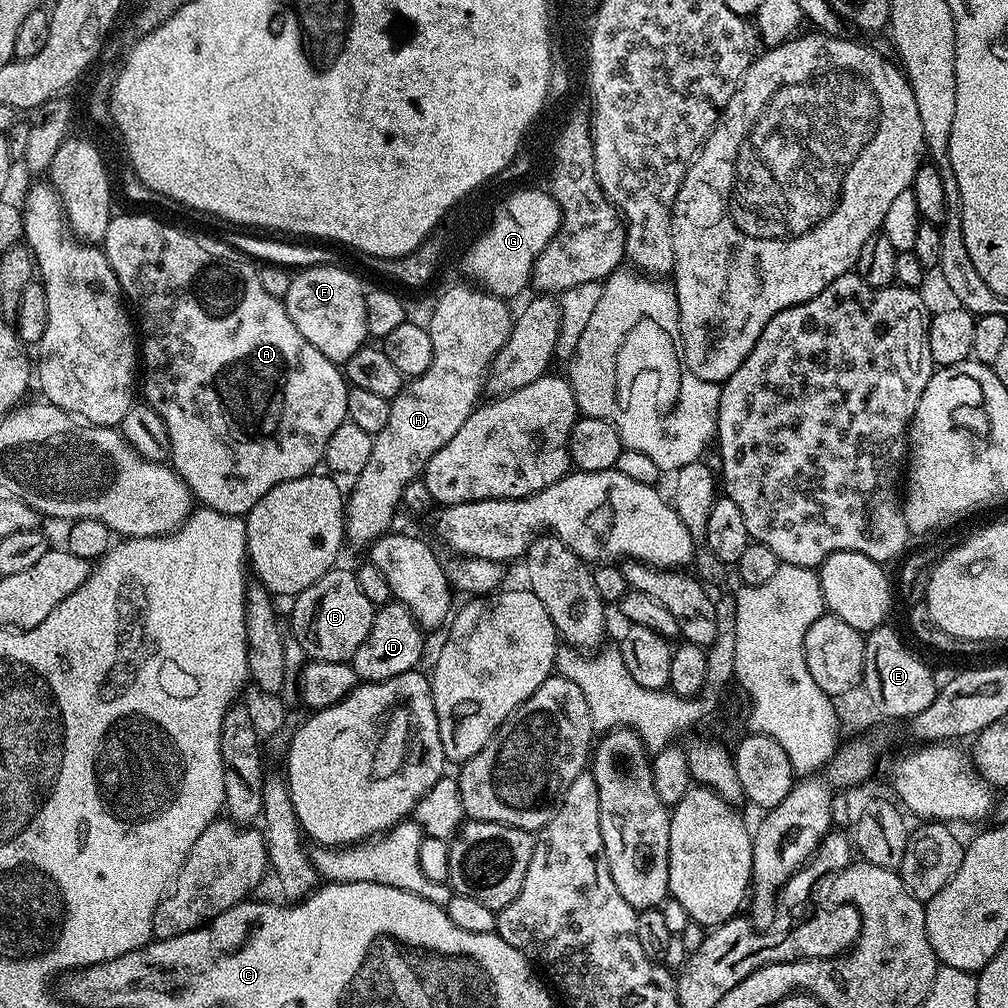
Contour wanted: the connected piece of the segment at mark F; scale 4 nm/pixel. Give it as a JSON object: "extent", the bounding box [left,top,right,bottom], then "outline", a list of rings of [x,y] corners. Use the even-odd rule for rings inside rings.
{"extent":[282,266,369,362],"outline":[[[317,266],[297,271],[290,282],[290,290],[282,301],[290,314],[294,326],[326,358],[343,362],[359,348],[365,347],[369,339],[366,326],[366,284],[352,272],[337,266]]]}

